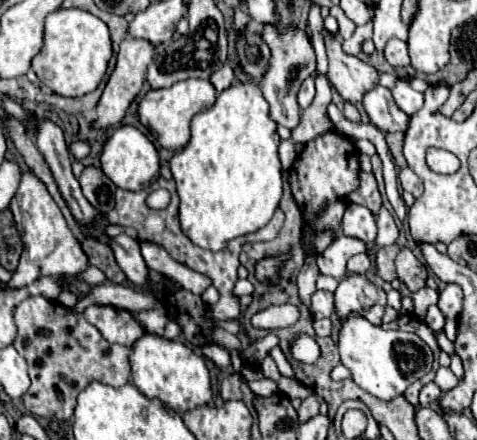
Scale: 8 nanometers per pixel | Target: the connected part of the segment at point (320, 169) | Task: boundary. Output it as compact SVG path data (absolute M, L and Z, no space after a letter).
M326 132L324 136L318 136L316 140L308 142L304 150L300 152L298 160L292 166L290 186L296 204L304 212L304 222L312 222L324 208L326 202L342 198L356 190L356 174L358 174L358 152L356 146L338 132Z

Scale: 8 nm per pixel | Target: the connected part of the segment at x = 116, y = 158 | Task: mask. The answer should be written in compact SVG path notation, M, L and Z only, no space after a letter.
M120 126L114 130L114 134L106 140L102 156L102 172L118 186L124 190L142 190L150 182L154 182L160 176L160 166L158 166L158 152L154 144L134 126Z

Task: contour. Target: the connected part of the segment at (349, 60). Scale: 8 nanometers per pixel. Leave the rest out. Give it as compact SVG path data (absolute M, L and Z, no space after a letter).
M326 28L322 30L322 38L330 62L330 70L328 70L330 84L344 100L352 104L362 102L364 90L368 90L368 86L378 84L378 72L370 64L362 62L360 58L346 54L342 50L342 42L334 38Z

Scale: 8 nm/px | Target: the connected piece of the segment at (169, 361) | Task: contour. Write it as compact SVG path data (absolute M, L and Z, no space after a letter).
M146 332L132 344L132 354L128 360L132 368L132 382L138 386L138 390L148 398L160 398L178 414L208 404L212 398L210 374L204 358L178 340L166 340L164 336Z

